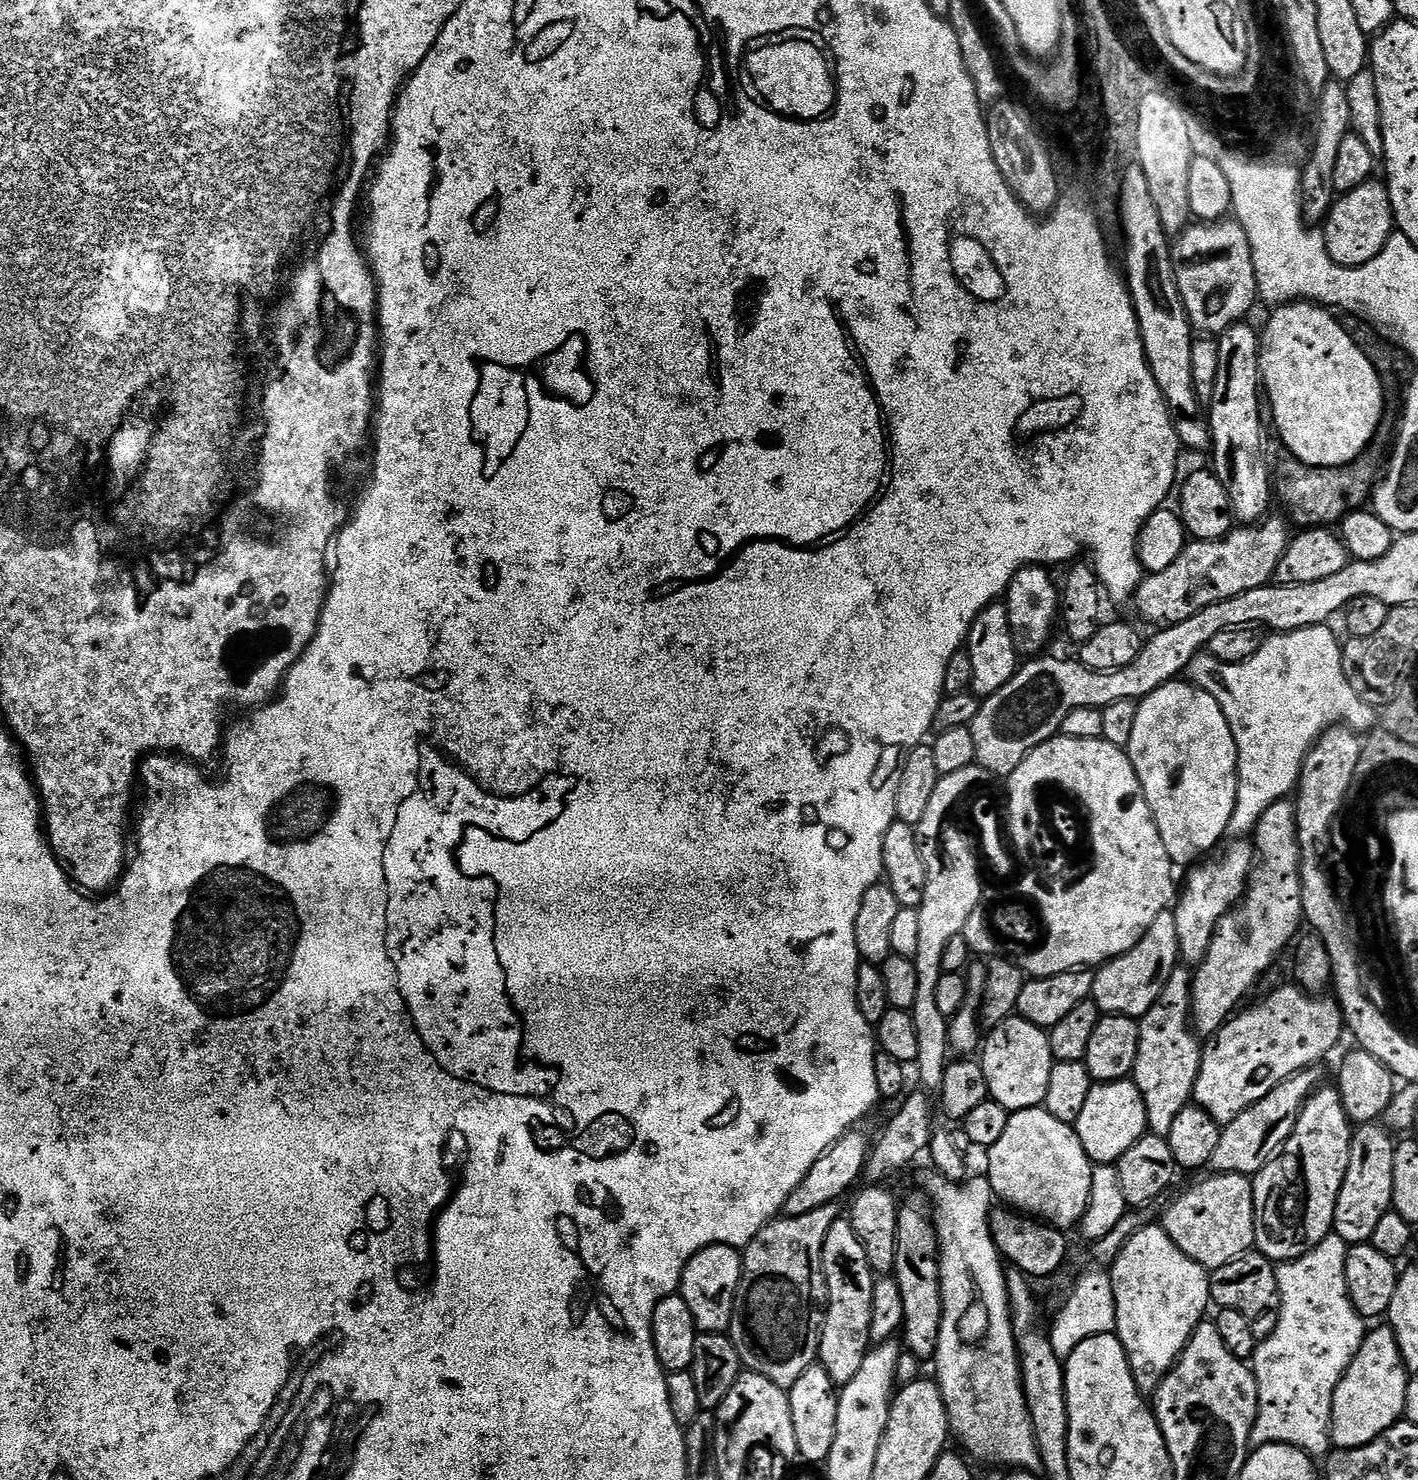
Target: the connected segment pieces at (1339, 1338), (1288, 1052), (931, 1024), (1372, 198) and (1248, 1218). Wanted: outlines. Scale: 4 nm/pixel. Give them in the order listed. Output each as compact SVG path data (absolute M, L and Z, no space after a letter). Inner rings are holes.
M1330 1234L1305 1256L1276 1264L1280 1291L1278 1326L1274 1326L1274 1330L1266 1339L1257 1343L1256 1350L1250 1357L1250 1367L1256 1373L1256 1381L1260 1384L1258 1414L1252 1427L1252 1444L1256 1448L1267 1444L1285 1444L1313 1458L1324 1458L1333 1447L1334 1390L1346 1374L1350 1362L1358 1354L1366 1335L1365 1317L1356 1312L1346 1286L1348 1249L1349 1245L1344 1243L1344 1239Z
M1297 986L1276 988L1253 1008L1248 1008L1245 1012L1237 1011L1214 1035L1203 1041L1192 1100L1202 1110L1206 1110L1206 1114L1210 1114L1216 1124L1223 1126L1234 1122L1238 1104L1240 1108L1254 1106L1254 1102L1266 1098L1266 1094L1270 1094L1274 1086L1278 1086L1295 1072L1317 1065L1320 1062L1318 1060L1339 1042L1340 1035L1345 1035L1345 1032L1344 1015L1331 995L1312 995Z
M977 763L970 765L966 770L957 770L955 774L941 776L938 786L934 786L934 794L930 798L930 806L926 810L925 817L922 818L918 825L915 825L919 849L922 852L922 860L926 863L927 882L926 894L922 894L922 902L919 906L918 954L914 958L914 963L918 970L918 998L914 998L914 1006L910 1011L914 1018L914 1030L918 1030L918 1058L914 1061L914 1068L920 1071L920 1080L925 1084L925 1086L923 1085L925 1089L938 1090L942 1086L944 1072L948 1069L950 1063L948 1040L950 1020L949 1017L942 1014L942 1010L938 1010L937 1001L938 978L945 973L942 966L942 954L946 951L946 945L950 943L950 938L961 935L964 928L975 917L972 915L975 914L976 907L980 904L980 895L984 892L983 886L980 885L980 880L982 881L981 865L968 854L964 840L960 840L958 844L935 844L935 836L937 832L940 832L939 826L940 822L942 822L942 816L957 807L956 799L959 796L966 795L971 784L989 783L989 780L988 771L985 768L981 768Z
M1371 180L1341 195L1333 203L1322 231L1331 260L1343 268L1357 268L1381 253L1394 229L1395 216L1387 185L1383 181Z
M1233 1172L1208 1174L1201 1184L1196 1184L1189 1192L1182 1193L1165 1210L1162 1227L1164 1233L1174 1242L1174 1246L1178 1246L1178 1250L1182 1250L1182 1254L1186 1254L1186 1258L1198 1262L1203 1268L1215 1270L1234 1262L1234 1258L1238 1258L1244 1252L1253 1251L1256 1243L1252 1180Z

